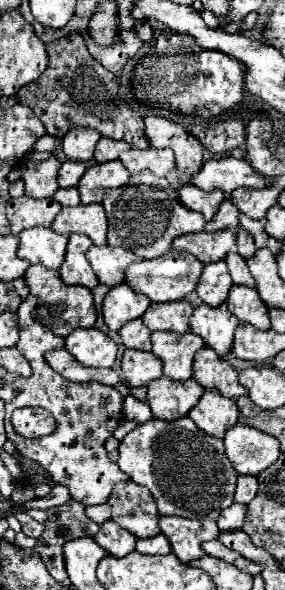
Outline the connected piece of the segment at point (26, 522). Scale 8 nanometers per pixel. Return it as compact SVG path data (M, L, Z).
M20 514L20 516L16 516L16 518L20 520L20 524L22 524L22 532L24 532L26 536L32 536L32 538L40 536L40 532L42 532L42 524L40 524L40 522L32 520L28 514Z

